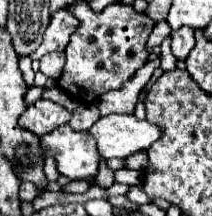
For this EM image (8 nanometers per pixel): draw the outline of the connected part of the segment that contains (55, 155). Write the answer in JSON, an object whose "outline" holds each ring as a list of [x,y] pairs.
{"outline":[[[68,125],[38,137],[40,157],[48,155],[56,161],[56,169],[70,179],[88,179],[98,171],[96,139],[88,131],[74,131]]]}

